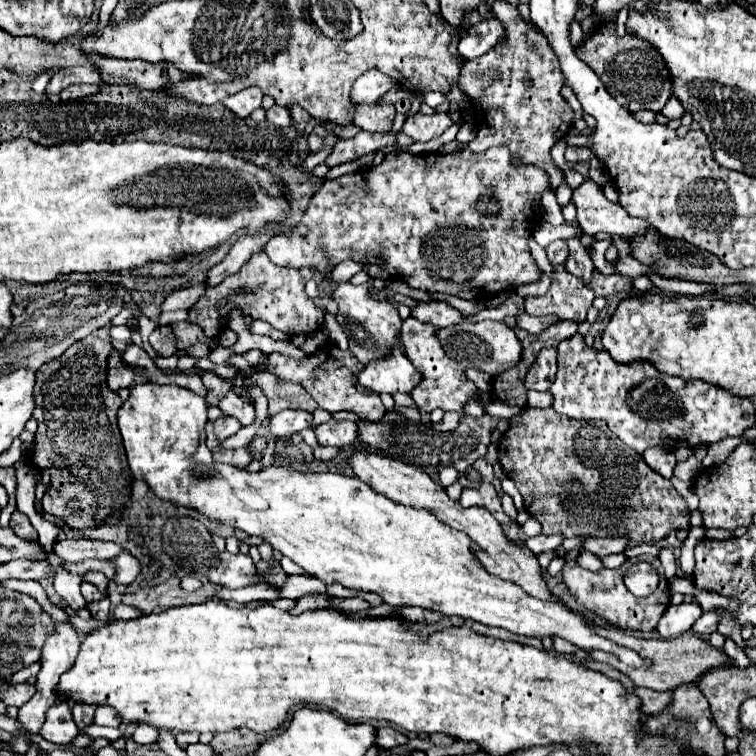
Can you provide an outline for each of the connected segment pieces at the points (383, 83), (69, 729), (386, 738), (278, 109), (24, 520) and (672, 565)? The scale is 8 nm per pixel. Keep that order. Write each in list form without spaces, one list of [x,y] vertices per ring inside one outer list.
[[[370,70],[354,82],[354,88],[350,92],[350,100],[354,104],[374,104],[390,88],[392,88],[392,84],[390,84],[390,78],[386,78],[386,74],[382,74],[380,70]]]
[[[60,702],[46,712],[46,722],[40,728],[40,736],[52,744],[70,744],[78,736],[78,726],[72,718],[68,702]]]
[[[380,728],[380,730],[378,730],[378,746],[380,746],[380,748],[390,750],[390,748],[396,748],[396,746],[406,744],[404,740],[408,742],[408,734],[406,734],[406,738],[404,738],[404,734],[400,734],[400,732],[394,730],[394,728]]]
[[[272,106],[266,110],[266,120],[272,122],[274,126],[288,126],[292,122],[288,110],[284,110],[282,106]]]
[[[16,510],[16,512],[12,514],[12,518],[10,518],[10,528],[14,530],[16,536],[22,536],[22,538],[26,538],[26,540],[36,540],[36,538],[38,538],[38,532],[36,532],[34,526],[30,524],[28,516],[22,514],[20,510]]]
[[[660,548],[658,558],[660,558],[660,562],[662,562],[664,570],[666,570],[666,578],[676,576],[676,558],[674,558],[672,550],[670,548]]]

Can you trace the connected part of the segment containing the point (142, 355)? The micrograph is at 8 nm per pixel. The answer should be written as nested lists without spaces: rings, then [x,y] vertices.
[[[130,344],[130,346],[124,350],[122,358],[124,358],[124,362],[128,362],[128,364],[146,366],[146,370],[156,370],[156,364],[152,362],[152,358],[150,358],[140,346],[136,346],[136,344]]]

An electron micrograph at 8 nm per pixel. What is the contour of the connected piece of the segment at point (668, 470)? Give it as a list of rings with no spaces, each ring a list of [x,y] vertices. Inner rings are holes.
[[[656,446],[656,448],[648,448],[642,456],[654,472],[664,476],[666,480],[672,478],[672,468],[676,464],[676,456],[672,450],[666,450],[664,446]]]

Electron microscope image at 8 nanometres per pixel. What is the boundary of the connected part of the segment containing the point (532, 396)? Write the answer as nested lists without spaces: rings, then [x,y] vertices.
[[[528,392],[528,406],[538,406],[538,408],[548,408],[552,406],[552,394],[550,392]]]

